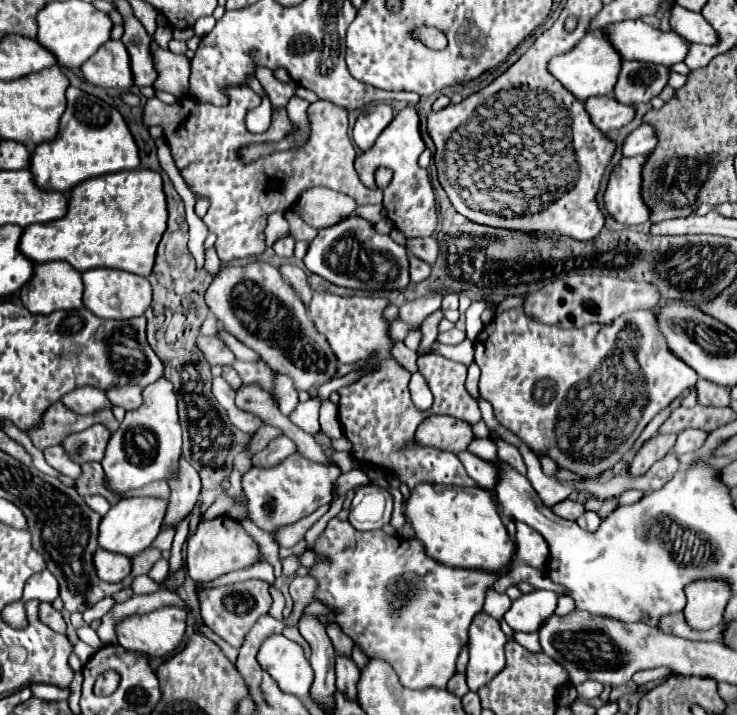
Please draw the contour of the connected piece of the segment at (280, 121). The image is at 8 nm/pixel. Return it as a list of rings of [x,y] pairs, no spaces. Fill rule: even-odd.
[[[235,85],[225,89],[225,93],[229,93],[229,104],[224,107],[217,107],[203,101],[193,101],[191,95],[185,95],[181,99],[177,99],[173,105],[167,105],[163,101],[159,101],[157,97],[147,99],[145,107],[143,107],[143,125],[145,127],[161,127],[163,137],[171,149],[171,155],[175,159],[175,165],[181,173],[181,177],[185,179],[185,183],[189,185],[189,189],[193,191],[195,199],[207,199],[209,201],[209,211],[203,217],[205,225],[209,227],[209,231],[217,233],[217,255],[223,263],[229,263],[233,259],[249,259],[249,257],[259,257],[261,253],[265,253],[267,245],[265,245],[265,227],[267,227],[267,219],[271,213],[289,213],[297,201],[297,197],[309,189],[309,187],[329,187],[335,191],[341,191],[349,197],[353,197],[357,201],[357,205],[379,205],[383,201],[383,193],[381,191],[371,191],[367,189],[353,169],[353,161],[357,154],[354,144],[348,134],[349,113],[347,109],[341,109],[339,105],[333,105],[329,101],[315,101],[309,105],[309,141],[305,141],[305,145],[301,145],[301,149],[287,149],[287,151],[279,151],[273,153],[267,159],[261,159],[253,165],[243,165],[237,157],[237,149],[241,145],[247,143],[257,143],[257,141],[281,141],[283,137],[287,137],[289,133],[293,133],[293,123],[289,121],[285,107],[281,109],[273,109],[273,117],[271,117],[271,127],[267,129],[267,133],[261,135],[251,135],[245,129],[245,115],[249,109],[257,107],[261,103],[261,97],[247,85]]]

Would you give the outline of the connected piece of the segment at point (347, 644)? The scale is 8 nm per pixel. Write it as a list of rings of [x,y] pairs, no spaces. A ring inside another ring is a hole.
[[[329,625],[327,635],[329,635],[329,639],[333,641],[335,653],[337,653],[339,657],[351,657],[351,651],[353,651],[353,641],[351,641],[345,633],[341,633],[341,629],[337,629],[337,625]]]

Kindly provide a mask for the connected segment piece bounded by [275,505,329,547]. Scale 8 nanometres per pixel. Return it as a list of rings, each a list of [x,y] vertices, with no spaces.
[[[323,505],[323,507],[317,509],[315,513],[303,517],[299,523],[293,523],[293,527],[289,525],[289,527],[279,529],[279,531],[275,533],[275,539],[277,539],[279,547],[293,547],[299,539],[303,539],[303,535],[307,533],[307,529],[309,529],[321,515],[325,515],[327,511],[329,511],[329,505]]]

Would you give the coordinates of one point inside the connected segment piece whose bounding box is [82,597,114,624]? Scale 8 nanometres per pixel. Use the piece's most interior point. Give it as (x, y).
(102, 607)

